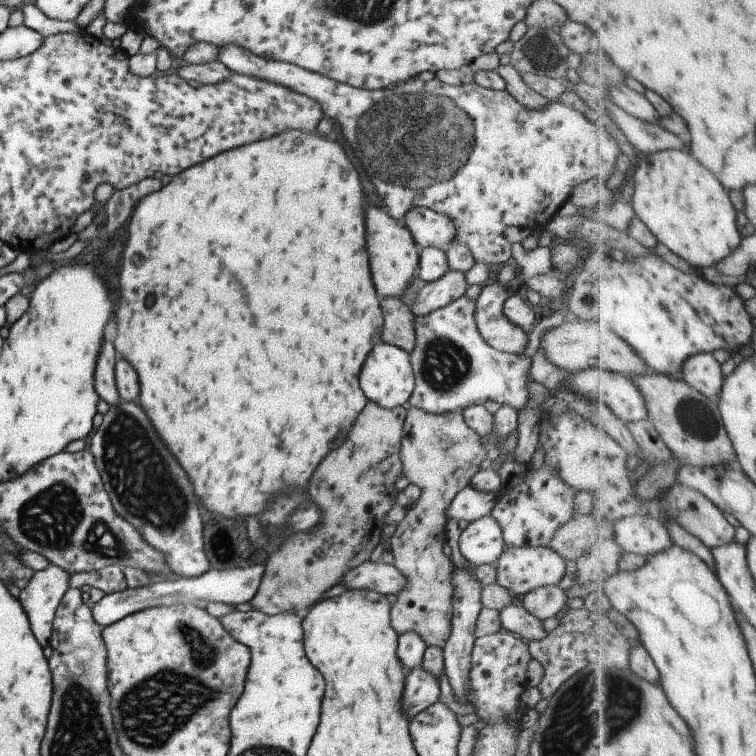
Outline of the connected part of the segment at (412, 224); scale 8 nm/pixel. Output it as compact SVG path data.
M427 208L405 213L401 221L419 248L445 248L455 236L455 227L447 216Z

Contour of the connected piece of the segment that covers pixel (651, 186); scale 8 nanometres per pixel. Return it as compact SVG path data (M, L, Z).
M688 148L667 149L646 155L639 160L637 167L629 171L634 176L635 192L628 214L639 216L660 242L666 244L677 256L685 258L694 268L702 269L715 267L715 264L739 250L748 230L741 228L738 212L718 175L703 166Z

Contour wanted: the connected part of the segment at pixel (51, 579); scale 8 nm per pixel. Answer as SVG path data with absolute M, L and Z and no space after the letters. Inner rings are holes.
M47 564L44 569L33 572L31 580L19 590L19 604L29 620L35 640L42 647L47 646L55 608L70 586L67 570L61 570L55 564Z

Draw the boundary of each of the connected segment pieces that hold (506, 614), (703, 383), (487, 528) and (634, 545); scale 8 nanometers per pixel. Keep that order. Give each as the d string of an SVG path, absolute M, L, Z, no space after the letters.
M514 600L509 606L498 611L501 627L522 640L543 640L547 632L543 630L542 622L531 616L525 608Z
M711 352L693 354L687 358L681 370L681 377L709 398L721 393L725 378L721 372L721 364Z
M490 515L469 522L457 544L461 556L474 568L495 562L505 547L501 528Z
M630 516L610 526L611 542L619 544L623 552L655 556L674 545L670 531L657 518Z

